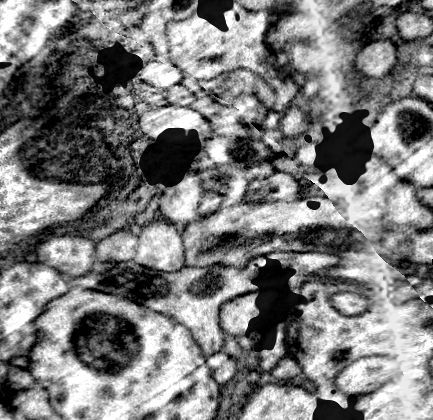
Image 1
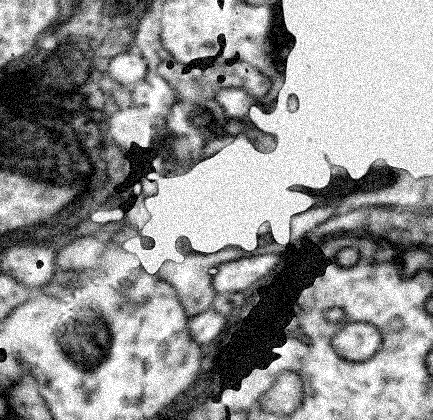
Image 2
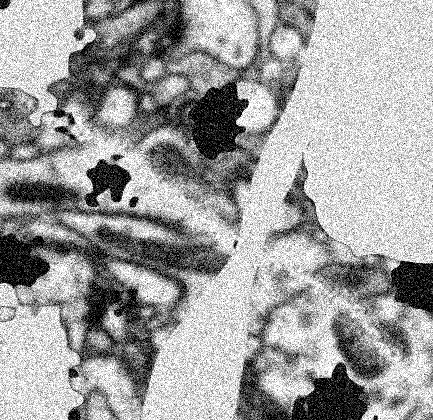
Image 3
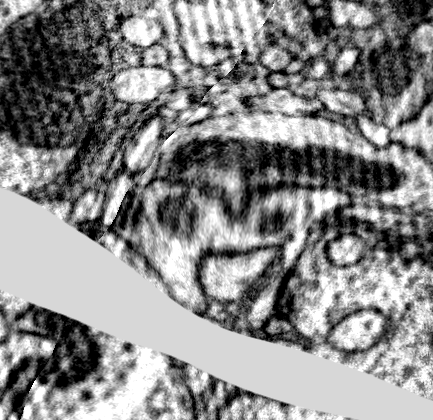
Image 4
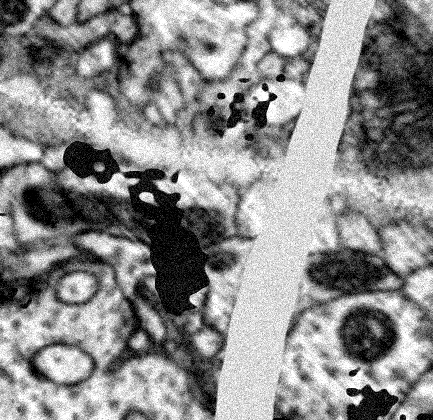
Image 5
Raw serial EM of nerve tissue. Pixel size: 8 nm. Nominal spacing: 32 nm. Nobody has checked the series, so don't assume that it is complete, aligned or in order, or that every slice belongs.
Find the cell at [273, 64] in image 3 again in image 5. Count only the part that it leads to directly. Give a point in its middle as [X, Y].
[271, 66]

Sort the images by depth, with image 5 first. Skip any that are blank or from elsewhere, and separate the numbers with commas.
5, 4, 1, 2, 3

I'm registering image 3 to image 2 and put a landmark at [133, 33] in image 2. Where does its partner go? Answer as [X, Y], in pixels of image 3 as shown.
[281, 7]

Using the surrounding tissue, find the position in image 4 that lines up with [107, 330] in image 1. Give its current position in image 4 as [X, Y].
[65, 339]

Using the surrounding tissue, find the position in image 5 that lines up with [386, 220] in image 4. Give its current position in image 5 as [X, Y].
[42, 261]

